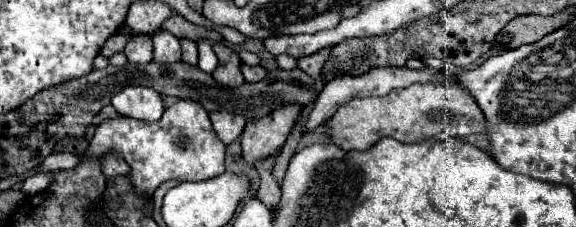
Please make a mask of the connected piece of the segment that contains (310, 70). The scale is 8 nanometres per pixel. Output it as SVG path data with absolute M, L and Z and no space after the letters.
M331 47L321 49L321 51L317 51L315 55L303 57L303 59L299 59L299 67L301 67L307 75L311 75L311 77L319 77L319 73L321 73L321 69L323 69L323 63L327 61L329 53L331 53Z

